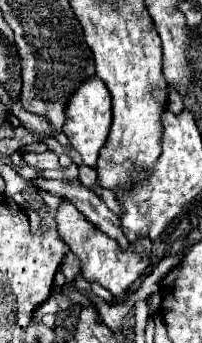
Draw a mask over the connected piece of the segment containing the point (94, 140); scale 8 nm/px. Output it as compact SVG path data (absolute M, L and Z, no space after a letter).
M96 76L86 80L68 98L64 114L66 114L66 120L64 120L62 132L68 136L70 146L80 152L86 166L94 166L98 160L98 152L100 152L102 144L106 142L106 136L110 132L110 122L112 122L112 100L110 100L110 92L104 86L104 82Z

